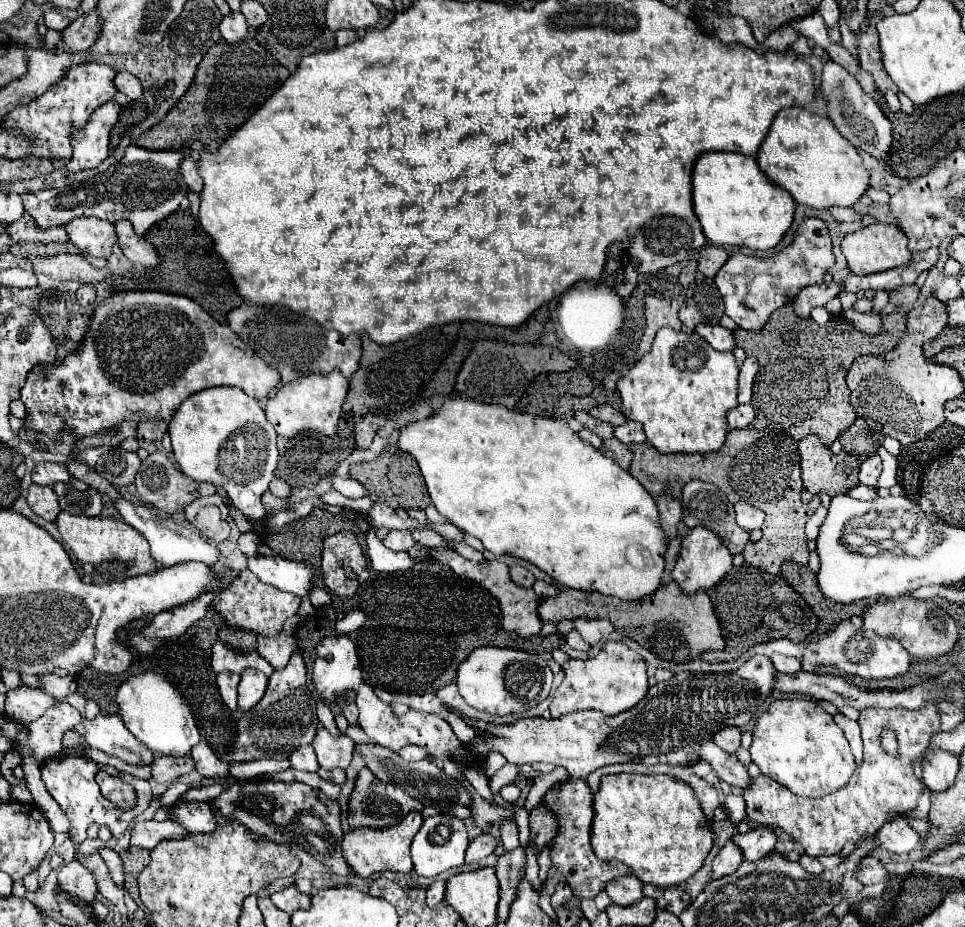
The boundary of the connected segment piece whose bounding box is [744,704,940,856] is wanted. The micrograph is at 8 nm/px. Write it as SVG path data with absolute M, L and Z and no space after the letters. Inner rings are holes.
M926 704L920 710L866 708L860 712L858 724L864 740L864 760L844 788L824 798L802 798L792 794L786 786L760 776L752 780L744 794L748 820L778 826L802 844L808 856L836 856L846 844L856 846L864 838L870 838L886 820L914 810L926 786L914 776L912 764L922 754L922 742L934 736L934 726L940 724L940 710L934 704ZM886 728L894 730L898 740L898 754L894 756L882 748L880 736Z

